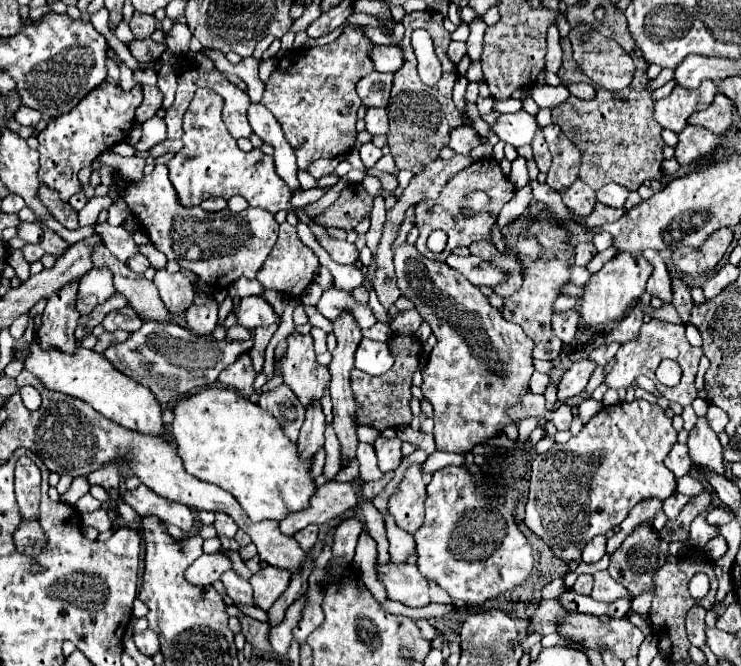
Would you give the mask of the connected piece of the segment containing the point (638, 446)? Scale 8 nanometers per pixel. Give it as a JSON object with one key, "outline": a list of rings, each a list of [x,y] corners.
{"outline":[[[633,400],[603,408],[587,424],[583,424],[581,432],[569,442],[555,444],[549,452],[545,452],[545,456],[535,456],[525,506],[525,524],[555,552],[557,558],[581,562],[581,548],[585,548],[593,536],[607,534],[611,528],[619,526],[637,502],[649,496],[665,500],[675,492],[675,476],[663,464],[663,458],[675,442],[677,430],[673,428],[671,418],[667,418],[657,404],[651,406],[645,400]]]}

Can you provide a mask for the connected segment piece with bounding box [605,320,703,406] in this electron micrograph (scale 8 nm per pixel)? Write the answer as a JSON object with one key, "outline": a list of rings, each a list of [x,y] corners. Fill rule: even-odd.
{"outline":[[[649,320],[641,326],[641,332],[639,336],[633,340],[633,342],[625,342],[621,344],[621,348],[617,350],[617,364],[607,372],[605,376],[605,384],[613,390],[619,390],[619,388],[629,388],[631,382],[637,378],[637,376],[647,376],[655,382],[657,390],[661,396],[665,396],[669,402],[679,402],[681,406],[691,406],[691,402],[697,398],[697,388],[695,388],[695,374],[697,374],[697,364],[699,364],[699,358],[703,356],[703,350],[701,348],[693,348],[687,338],[685,338],[685,326],[683,324],[669,324],[669,322],[657,322],[657,320]],[[661,360],[675,360],[681,370],[683,370],[683,376],[681,376],[681,382],[675,386],[675,388],[667,388],[663,386],[657,378],[655,378],[655,370],[659,366]]]}

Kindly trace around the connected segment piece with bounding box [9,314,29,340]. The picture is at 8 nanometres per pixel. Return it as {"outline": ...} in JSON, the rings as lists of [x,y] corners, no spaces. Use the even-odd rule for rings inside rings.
{"outline":[[[25,314],[25,316],[19,316],[13,324],[11,324],[11,336],[15,338],[15,340],[19,340],[21,336],[23,336],[23,332],[25,332],[25,328],[27,328],[27,322],[29,322],[29,316]]]}

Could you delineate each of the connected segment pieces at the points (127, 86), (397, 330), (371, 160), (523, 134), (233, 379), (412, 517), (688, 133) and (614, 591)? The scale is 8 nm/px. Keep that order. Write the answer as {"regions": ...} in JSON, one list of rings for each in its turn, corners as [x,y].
{"regions":[[[[123,62],[119,64],[119,68],[121,68],[121,80],[119,80],[121,88],[123,88],[123,90],[131,90],[131,88],[137,84],[137,82],[133,80],[133,72],[131,72]]],[[[413,308],[413,310],[407,310],[407,312],[397,314],[395,320],[391,322],[391,330],[393,330],[393,334],[413,334],[415,336],[421,324],[423,324],[423,318]]],[[[367,142],[359,148],[359,156],[361,156],[361,162],[365,164],[365,168],[371,168],[381,158],[381,150],[373,142]]],[[[519,110],[515,114],[501,114],[495,120],[495,124],[489,126],[489,130],[499,136],[499,140],[503,140],[505,144],[511,144],[515,148],[531,144],[533,132],[537,132],[537,128],[539,128],[539,124],[537,124],[535,116],[527,114],[525,110]]],[[[249,354],[241,356],[241,360],[237,360],[237,364],[231,364],[229,368],[225,368],[225,372],[221,372],[217,384],[221,388],[231,388],[237,390],[241,396],[251,396],[253,390],[253,380],[255,380],[257,372],[251,366],[251,358]]],[[[411,464],[403,474],[403,480],[397,492],[389,498],[389,504],[387,504],[389,514],[409,534],[415,534],[417,528],[421,526],[421,520],[425,516],[425,508],[423,508],[425,496],[427,496],[425,476],[421,472],[421,466]]],[[[685,126],[679,132],[679,142],[675,146],[675,160],[681,166],[687,166],[695,162],[701,156],[707,156],[721,144],[721,136],[713,132],[705,132],[703,128],[691,128]]],[[[597,572],[591,598],[599,602],[615,602],[617,598],[629,598],[629,594],[607,572]]]]}

